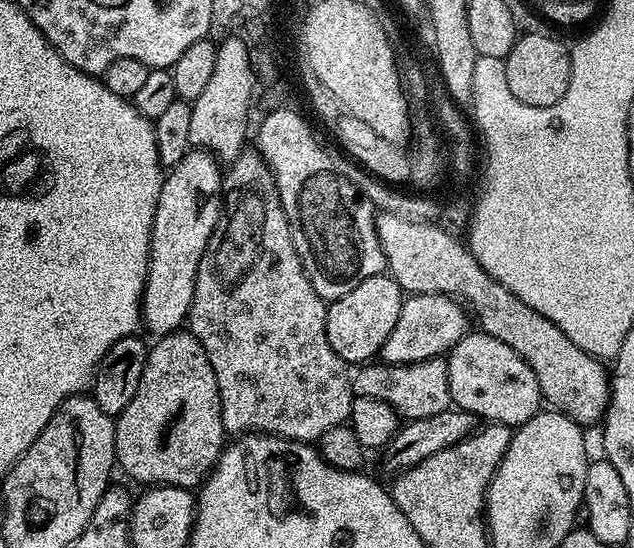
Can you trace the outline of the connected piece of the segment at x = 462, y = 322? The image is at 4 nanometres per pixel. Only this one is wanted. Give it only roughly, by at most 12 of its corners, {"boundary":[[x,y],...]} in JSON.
{"boundary":[[436,293],[403,298],[380,352],[386,365],[445,356],[468,312]]}

